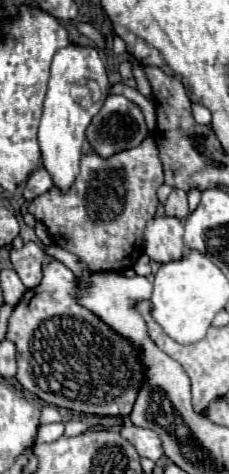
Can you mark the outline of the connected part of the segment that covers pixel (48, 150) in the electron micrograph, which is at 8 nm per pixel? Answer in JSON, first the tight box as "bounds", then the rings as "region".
{"bounds":[38,47,108,193],"region":[[[64,47],[54,55],[44,111],[38,127],[38,145],[42,151],[44,169],[50,173],[54,187],[58,187],[62,193],[66,193],[76,181],[84,131],[90,119],[98,113],[98,107],[102,107],[108,91],[108,75],[94,47]]]}

